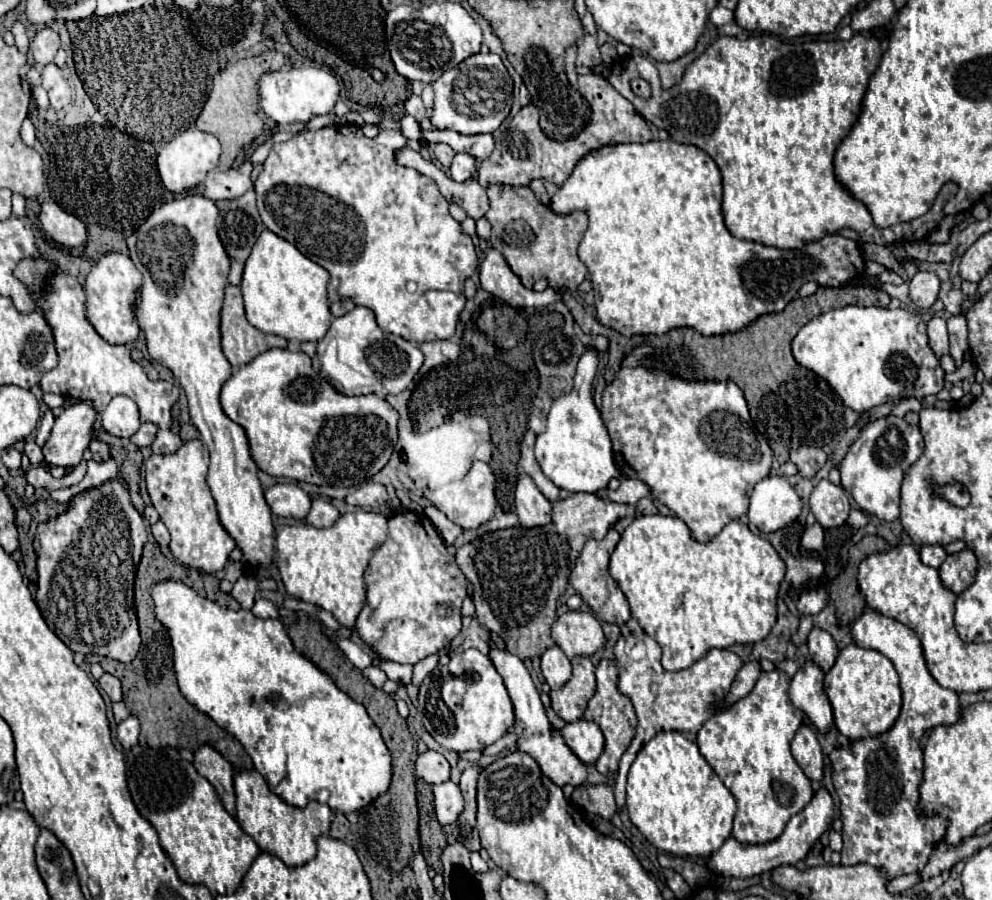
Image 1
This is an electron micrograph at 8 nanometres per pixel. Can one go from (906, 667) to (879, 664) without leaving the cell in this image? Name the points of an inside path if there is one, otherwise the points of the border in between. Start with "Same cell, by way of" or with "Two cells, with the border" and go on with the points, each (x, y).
Two cells, with the border (897, 721), (902, 707), (902, 691), (899, 674), (893, 662), (882, 653), (879, 653), (879, 651), (863, 649), (863, 647), (854, 644)

